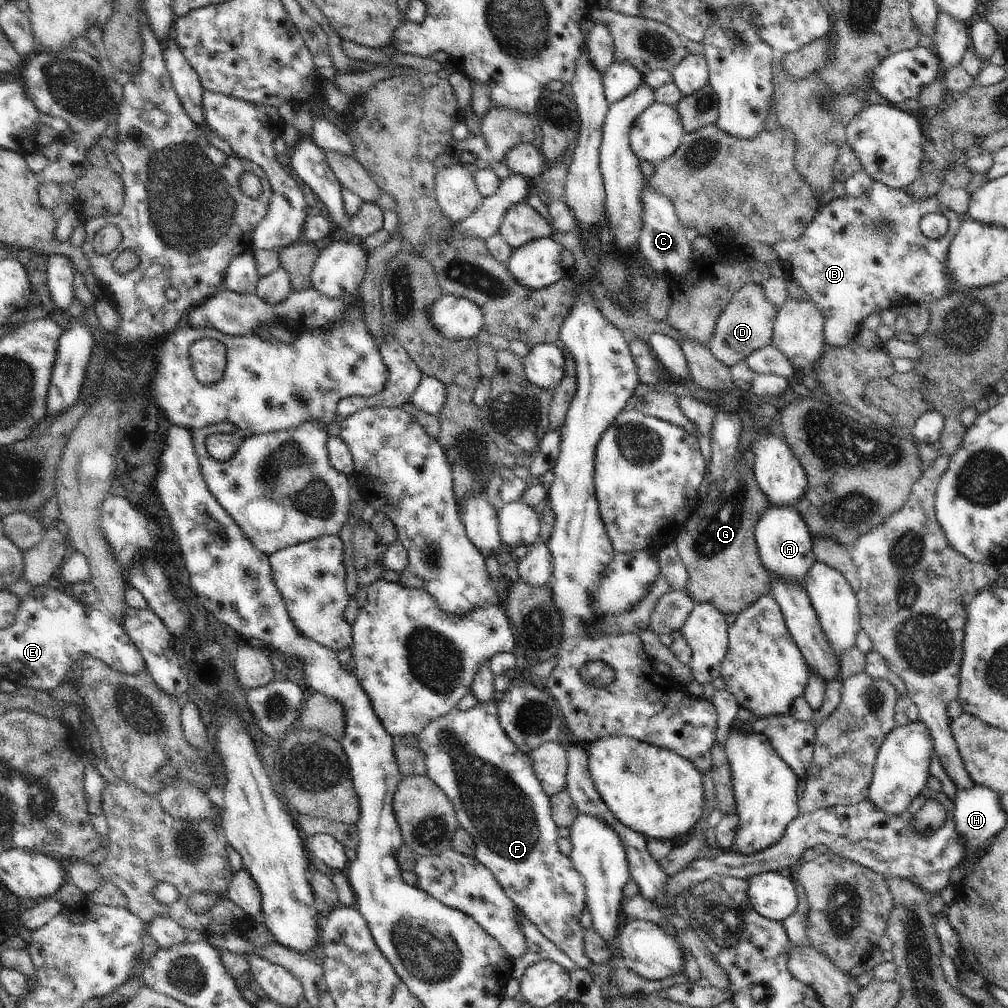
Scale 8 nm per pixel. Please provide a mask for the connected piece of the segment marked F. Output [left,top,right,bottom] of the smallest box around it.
[413,701,592,969]

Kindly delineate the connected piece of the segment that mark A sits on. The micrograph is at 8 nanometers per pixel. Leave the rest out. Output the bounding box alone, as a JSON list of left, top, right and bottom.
[755,504,817,586]

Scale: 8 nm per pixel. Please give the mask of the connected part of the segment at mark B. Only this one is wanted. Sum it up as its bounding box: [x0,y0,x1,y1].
[772,181,966,349]

